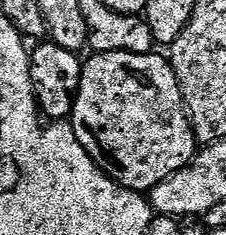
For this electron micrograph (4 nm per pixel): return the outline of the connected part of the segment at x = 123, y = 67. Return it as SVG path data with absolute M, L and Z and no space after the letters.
M93 53L90 61L82 64L81 82L73 98L71 124L75 139L83 143L83 151L91 155L112 181L140 194L151 191L163 179L187 167L199 152L199 142L185 111L173 66L159 53Z

